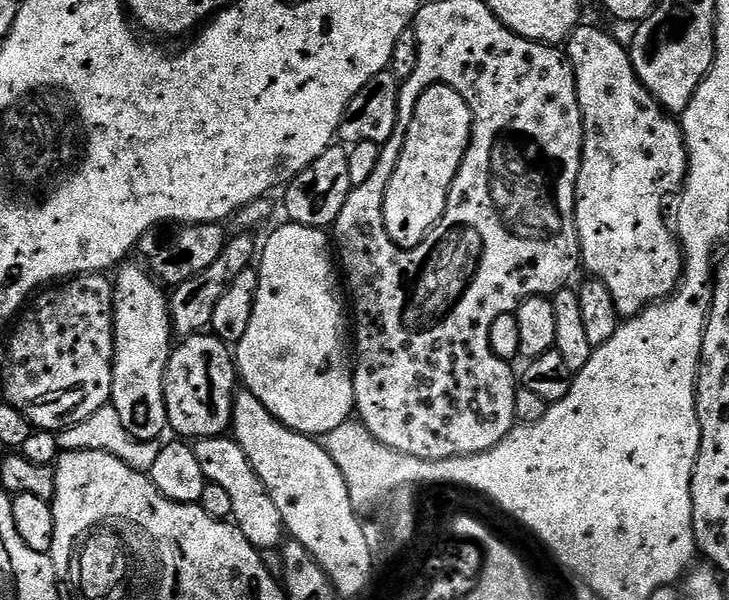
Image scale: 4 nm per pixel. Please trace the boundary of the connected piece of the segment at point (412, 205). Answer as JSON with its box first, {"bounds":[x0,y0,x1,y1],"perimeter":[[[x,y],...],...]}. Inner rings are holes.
{"bounds":[384,84,472,248],"perimeter":[[[449,84],[430,86],[418,98],[414,114],[404,131],[402,154],[384,192],[384,225],[399,248],[417,248],[442,218],[450,185],[458,174],[472,137],[470,106]]]}

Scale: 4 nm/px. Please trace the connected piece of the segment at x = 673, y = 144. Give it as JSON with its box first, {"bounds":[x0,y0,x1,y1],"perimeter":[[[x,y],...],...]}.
{"bounds":[566,22,688,318],"perimeter":[[[587,22],[581,23],[571,34],[569,34],[566,41],[566,55],[568,58],[568,63],[572,66],[572,72],[576,75],[576,93],[578,94],[578,102],[580,103],[580,109],[582,110],[582,118],[584,119],[584,149],[580,155],[580,169],[578,170],[578,182],[576,183],[576,233],[578,234],[578,242],[580,243],[580,258],[582,261],[583,271],[588,271],[587,275],[593,280],[600,280],[605,286],[606,290],[610,290],[610,298],[614,298],[614,306],[618,310],[618,314],[622,318],[627,318],[630,316],[637,316],[640,311],[644,308],[648,308],[651,304],[656,303],[657,300],[667,300],[676,288],[680,284],[680,277],[684,275],[684,253],[680,250],[680,241],[673,229],[664,221],[664,199],[671,194],[672,191],[675,193],[677,189],[681,187],[684,183],[684,177],[688,175],[688,151],[684,145],[684,131],[681,130],[679,123],[669,113],[664,111],[663,106],[659,104],[656,99],[651,96],[646,90],[644,83],[638,78],[638,74],[634,70],[632,65],[632,57],[630,55],[629,49],[624,48],[611,36],[608,32],[603,32],[600,28],[595,28],[592,24],[587,24]]]}

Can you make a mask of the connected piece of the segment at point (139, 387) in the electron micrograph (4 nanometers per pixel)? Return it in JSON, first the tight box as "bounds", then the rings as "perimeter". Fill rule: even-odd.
{"bounds":[110,263,174,440],"perimeter":[[[125,263],[115,273],[117,276],[114,276],[114,358],[110,406],[118,410],[122,426],[126,426],[126,430],[134,438],[160,440],[168,428],[168,411],[164,401],[164,371],[174,347],[172,319],[168,313],[169,297],[165,289],[139,263],[132,263]]]}

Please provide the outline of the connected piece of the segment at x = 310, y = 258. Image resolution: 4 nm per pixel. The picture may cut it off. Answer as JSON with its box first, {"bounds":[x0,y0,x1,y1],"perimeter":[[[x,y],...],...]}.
{"bounds":[234,222,356,438],"perimeter":[[[284,222],[281,228],[276,228],[268,236],[268,241],[263,241],[262,251],[258,256],[258,298],[254,302],[254,315],[250,318],[250,326],[246,330],[246,334],[242,338],[240,344],[235,345],[234,359],[238,369],[239,379],[242,381],[243,387],[256,395],[258,402],[262,402],[262,406],[266,406],[266,410],[270,410],[270,414],[274,414],[274,418],[278,418],[285,424],[287,428],[292,428],[296,432],[300,432],[304,436],[313,438],[323,438],[328,435],[330,430],[334,430],[338,426],[342,426],[353,415],[356,406],[356,395],[354,394],[354,382],[352,381],[353,361],[350,359],[350,344],[344,339],[349,339],[350,332],[344,329],[344,312],[346,316],[346,304],[340,301],[340,292],[336,289],[336,276],[338,280],[338,268],[334,263],[334,252],[330,247],[330,236],[325,229],[311,228],[310,226],[302,226],[301,224],[293,224]]]}

